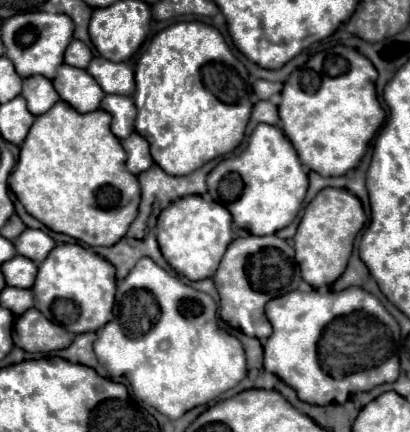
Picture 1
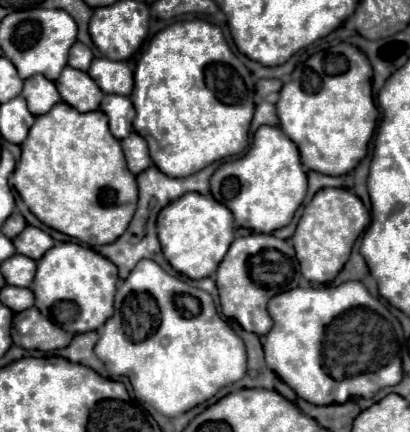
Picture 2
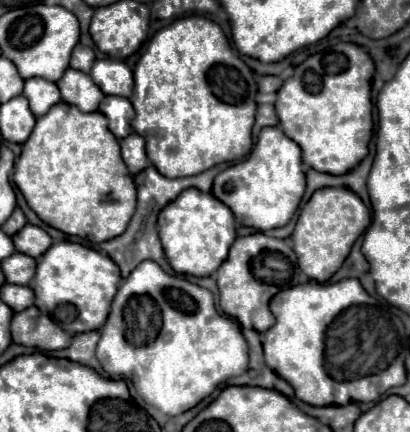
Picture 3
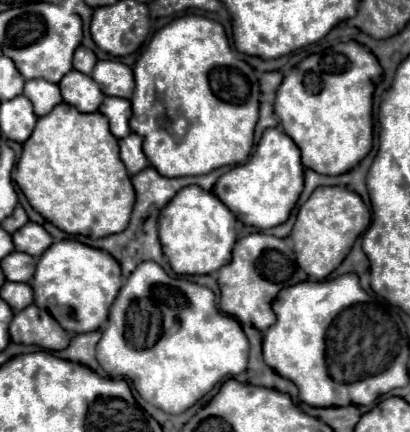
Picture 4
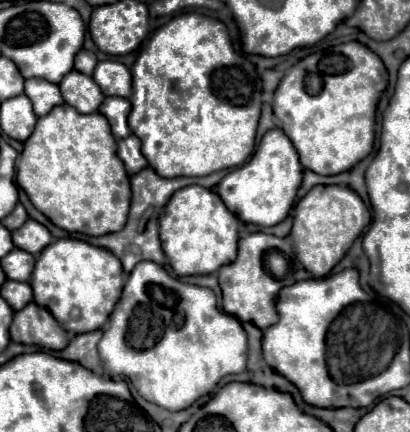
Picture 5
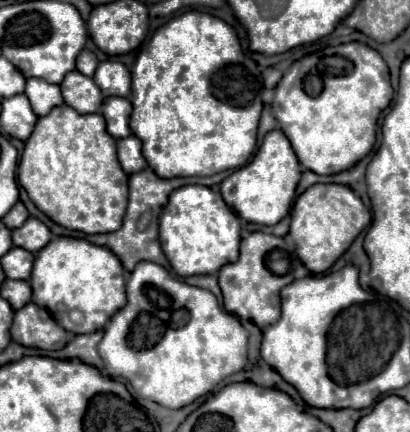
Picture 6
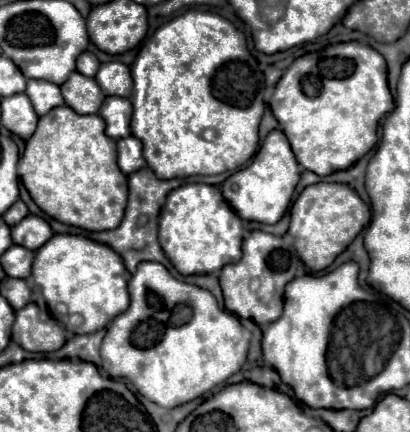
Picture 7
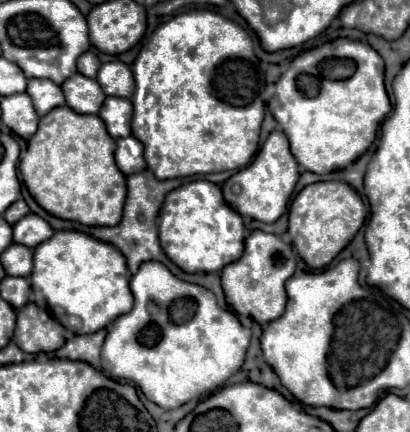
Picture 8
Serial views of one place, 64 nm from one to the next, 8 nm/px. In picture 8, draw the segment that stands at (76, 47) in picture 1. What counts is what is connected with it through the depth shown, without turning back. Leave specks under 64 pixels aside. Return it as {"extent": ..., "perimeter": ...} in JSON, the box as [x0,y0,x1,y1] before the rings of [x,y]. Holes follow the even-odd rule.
{"extent":[78,52,100,78],"perimeter":[[[84,52],[84,56],[80,56],[80,60],[78,60],[78,72],[88,78],[96,78],[98,70],[100,70],[98,56],[94,52]]]}

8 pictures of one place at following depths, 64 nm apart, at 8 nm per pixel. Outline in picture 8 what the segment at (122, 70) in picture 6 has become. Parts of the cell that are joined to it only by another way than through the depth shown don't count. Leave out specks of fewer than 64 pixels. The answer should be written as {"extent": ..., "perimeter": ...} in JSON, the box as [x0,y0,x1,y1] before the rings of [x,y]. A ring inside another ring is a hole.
{"extent":[98,62,134,98],"perimeter":[[[106,62],[98,72],[98,84],[104,88],[106,96],[130,98],[134,94],[134,78],[130,66],[124,62]]]}

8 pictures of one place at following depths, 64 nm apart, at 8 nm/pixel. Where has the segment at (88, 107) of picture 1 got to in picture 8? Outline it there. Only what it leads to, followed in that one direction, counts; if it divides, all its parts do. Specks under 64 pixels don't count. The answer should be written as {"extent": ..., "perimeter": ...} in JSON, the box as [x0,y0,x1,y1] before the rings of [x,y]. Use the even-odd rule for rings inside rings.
{"extent":[62,74,106,114],"perimeter":[[[72,74],[64,84],[62,92],[66,96],[66,104],[78,114],[98,114],[106,94],[100,84],[82,74]]]}

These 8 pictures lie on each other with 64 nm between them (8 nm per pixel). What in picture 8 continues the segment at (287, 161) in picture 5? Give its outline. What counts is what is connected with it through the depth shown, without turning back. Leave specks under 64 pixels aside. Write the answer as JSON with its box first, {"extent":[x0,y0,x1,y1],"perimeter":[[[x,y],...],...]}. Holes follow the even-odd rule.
{"extent":[222,130,300,224],"perimeter":[[[274,130],[266,138],[264,146],[260,148],[260,154],[256,154],[252,164],[238,170],[222,184],[224,200],[228,200],[228,204],[236,208],[236,212],[240,212],[240,216],[248,216],[272,224],[284,214],[288,200],[294,192],[294,186],[298,182],[298,176],[300,176],[300,168],[290,152],[288,138],[284,136],[284,132]]]}

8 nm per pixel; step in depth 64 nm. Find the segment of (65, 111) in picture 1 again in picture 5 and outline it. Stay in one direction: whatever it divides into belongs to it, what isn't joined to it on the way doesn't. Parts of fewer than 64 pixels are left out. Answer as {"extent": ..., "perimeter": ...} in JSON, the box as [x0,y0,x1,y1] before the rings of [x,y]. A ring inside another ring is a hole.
{"extent":[16,104,132,236],"perimeter":[[[68,104],[56,106],[48,116],[38,118],[32,136],[24,142],[20,162],[16,168],[16,182],[28,194],[34,208],[38,208],[52,224],[68,232],[86,236],[104,236],[124,228],[132,200],[130,178],[122,160],[116,156],[116,140],[108,128],[108,120],[100,112],[80,114]]]}

